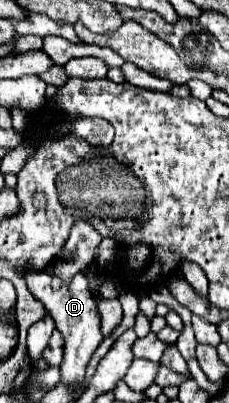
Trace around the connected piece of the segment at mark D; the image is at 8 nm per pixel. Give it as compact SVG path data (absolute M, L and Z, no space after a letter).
M33 271L27 277L27 287L33 293L35 299L39 299L45 305L45 311L53 317L57 329L61 331L65 339L65 355L61 363L61 381L63 383L75 383L83 381L85 377L85 367L93 355L93 351L99 347L103 341L101 337L101 321L97 313L97 299L89 289L89 281L83 275L73 277L69 287L61 289L51 289L51 275L45 271Z

